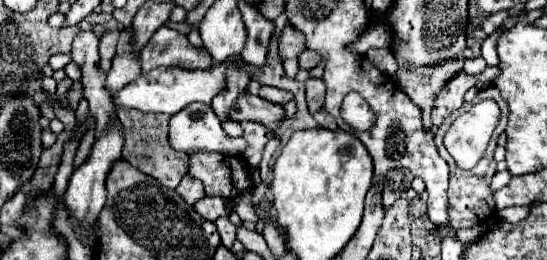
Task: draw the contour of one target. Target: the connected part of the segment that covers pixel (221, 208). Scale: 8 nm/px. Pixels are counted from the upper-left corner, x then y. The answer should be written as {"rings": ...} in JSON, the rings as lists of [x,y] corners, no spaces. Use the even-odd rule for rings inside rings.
{"rings":[[[204,197],[202,201],[198,201],[194,205],[194,209],[208,221],[216,221],[218,217],[222,215],[228,215],[230,209],[228,209],[228,203],[222,201],[220,197]]]}

